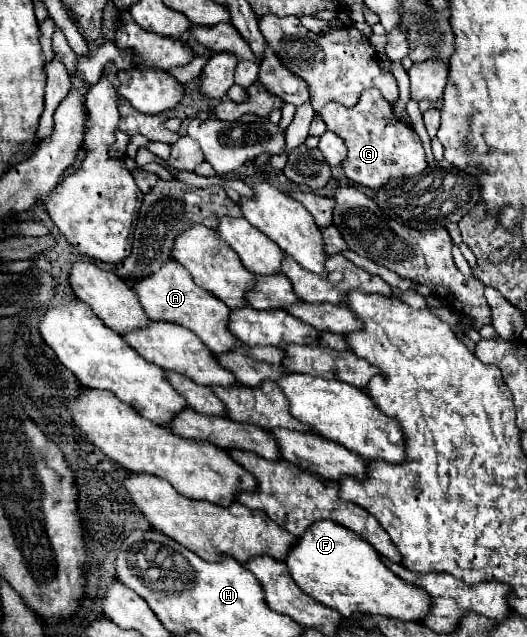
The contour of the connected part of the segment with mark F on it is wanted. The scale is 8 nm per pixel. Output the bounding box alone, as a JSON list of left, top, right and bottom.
[286,521,430,621]

